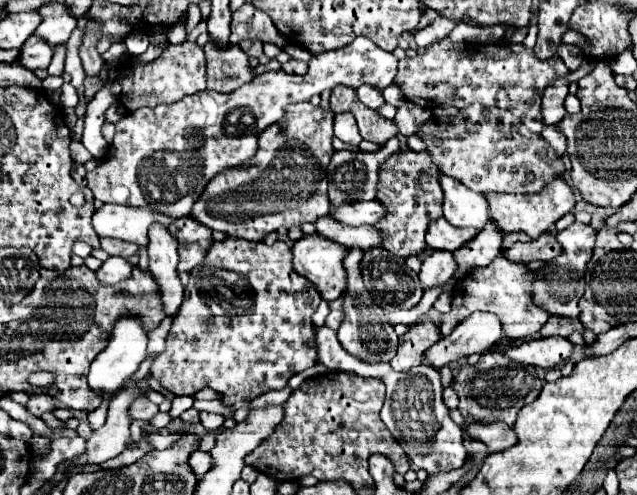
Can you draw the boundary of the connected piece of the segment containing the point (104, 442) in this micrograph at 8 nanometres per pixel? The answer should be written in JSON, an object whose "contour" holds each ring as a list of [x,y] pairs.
{"contour":[[[147,378],[127,382],[109,404],[107,422],[87,440],[87,454],[75,458],[73,464],[101,464],[121,454],[129,444],[129,428],[133,422],[133,418],[129,416],[129,406],[137,398],[147,398],[149,390],[151,388],[147,384]]]}

